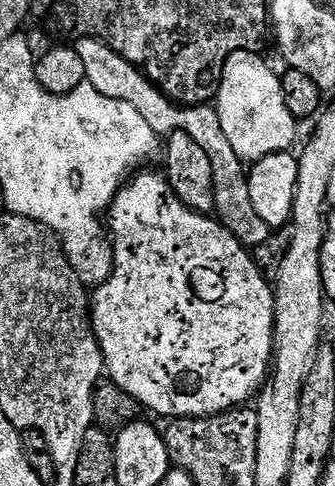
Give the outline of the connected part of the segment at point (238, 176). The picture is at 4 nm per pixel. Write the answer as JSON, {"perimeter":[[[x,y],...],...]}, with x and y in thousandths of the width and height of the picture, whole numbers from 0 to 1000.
{"perimeter":[[[597,216],[576,228],[585,230],[573,237],[567,276],[579,282],[579,290],[591,290],[591,298],[603,298],[603,307],[615,307],[627,323],[627,340],[639,348],[642,449],[719,504],[758,512],[800,492],[806,471],[770,447],[770,438],[758,438],[758,422],[746,416],[731,337],[699,315],[699,307],[687,307],[687,290],[675,290],[675,274],[663,274],[642,226],[630,218]]]}

